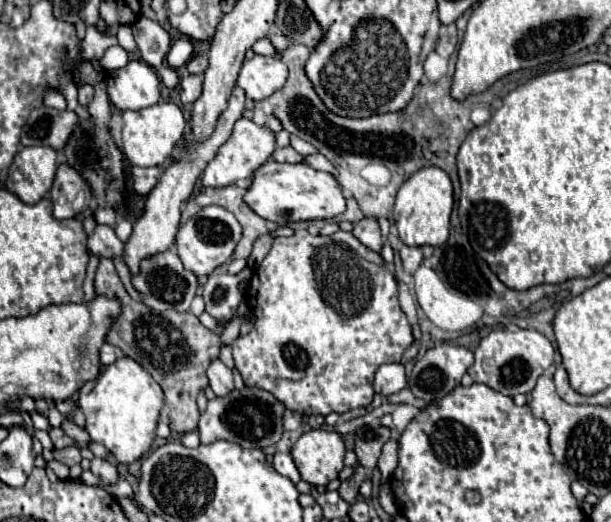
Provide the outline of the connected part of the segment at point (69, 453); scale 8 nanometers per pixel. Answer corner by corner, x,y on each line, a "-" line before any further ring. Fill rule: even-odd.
71,444
71,446
63,448
63,450
55,450
55,460
63,462
63,464
67,464
67,466
73,466
73,464
81,462
81,450
79,450
79,446
75,446
75,444

